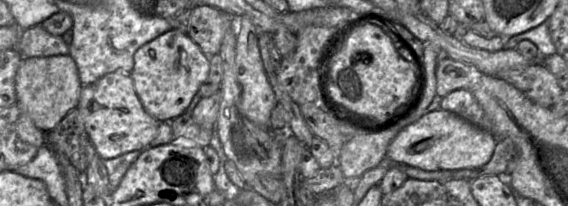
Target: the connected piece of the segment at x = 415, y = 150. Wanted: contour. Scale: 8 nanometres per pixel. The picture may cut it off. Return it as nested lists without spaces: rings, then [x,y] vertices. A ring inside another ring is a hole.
[[[437,109],[426,113],[403,128],[387,148],[386,157],[395,165],[405,165],[426,171],[479,168],[488,163],[496,147],[495,137],[457,114]]]

